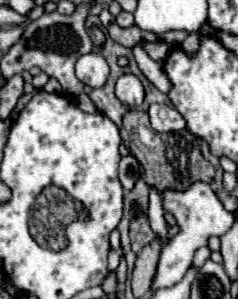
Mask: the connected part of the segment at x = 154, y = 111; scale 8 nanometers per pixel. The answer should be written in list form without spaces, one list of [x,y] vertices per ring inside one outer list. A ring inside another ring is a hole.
[[[150,104],[148,116],[150,116],[150,124],[156,132],[176,132],[176,130],[186,128],[186,122],[180,116],[180,112],[166,104]]]

